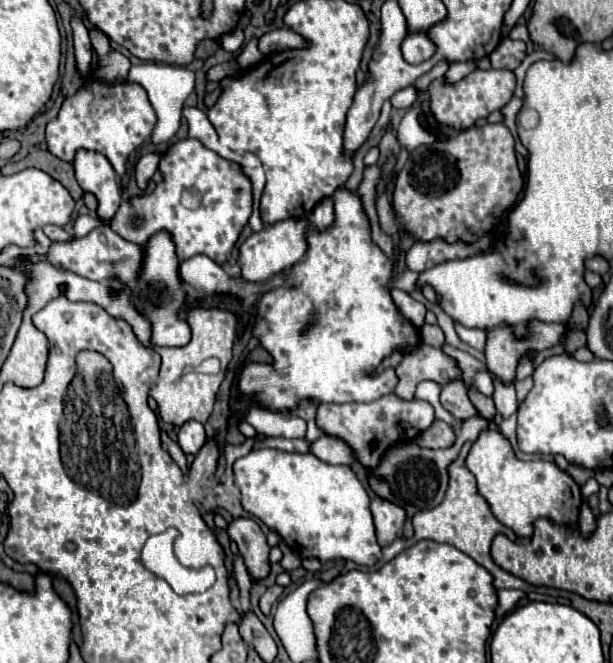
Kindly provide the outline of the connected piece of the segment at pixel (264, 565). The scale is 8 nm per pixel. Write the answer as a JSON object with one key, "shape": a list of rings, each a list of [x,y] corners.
{"shape":[[[237,517],[237,519],[229,521],[227,535],[231,541],[237,543],[251,577],[255,577],[255,579],[267,577],[269,545],[267,545],[267,539],[261,533],[259,525],[249,517]]]}

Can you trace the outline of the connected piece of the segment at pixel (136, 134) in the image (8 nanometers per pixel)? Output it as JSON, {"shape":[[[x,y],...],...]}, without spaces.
{"shape":[[[89,79],[73,97],[65,99],[55,121],[47,125],[49,151],[61,161],[71,161],[77,149],[91,149],[109,159],[113,169],[123,175],[129,153],[151,135],[155,113],[147,93],[135,83],[99,83]]]}

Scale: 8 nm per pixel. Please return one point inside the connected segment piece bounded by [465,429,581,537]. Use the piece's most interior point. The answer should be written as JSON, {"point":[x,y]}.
{"point":[518,493]}

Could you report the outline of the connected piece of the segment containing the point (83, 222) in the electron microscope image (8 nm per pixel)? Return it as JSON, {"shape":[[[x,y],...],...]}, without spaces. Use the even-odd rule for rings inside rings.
{"shape":[[[79,215],[79,217],[73,219],[73,233],[75,233],[75,237],[83,237],[91,229],[95,229],[99,223],[109,223],[109,221],[99,221],[93,215]]]}

